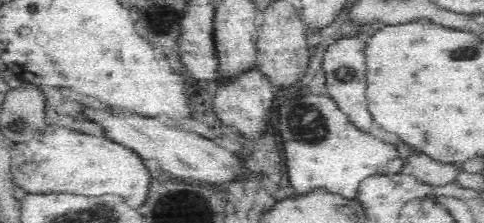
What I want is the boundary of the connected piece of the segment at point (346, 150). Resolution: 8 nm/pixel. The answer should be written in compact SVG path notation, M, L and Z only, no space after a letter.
M300 96L300 100L292 100L280 109L278 122L289 180L297 196L320 188L353 200L363 180L404 170L405 154L400 154L394 146L378 142L372 134L359 132L328 96Z

